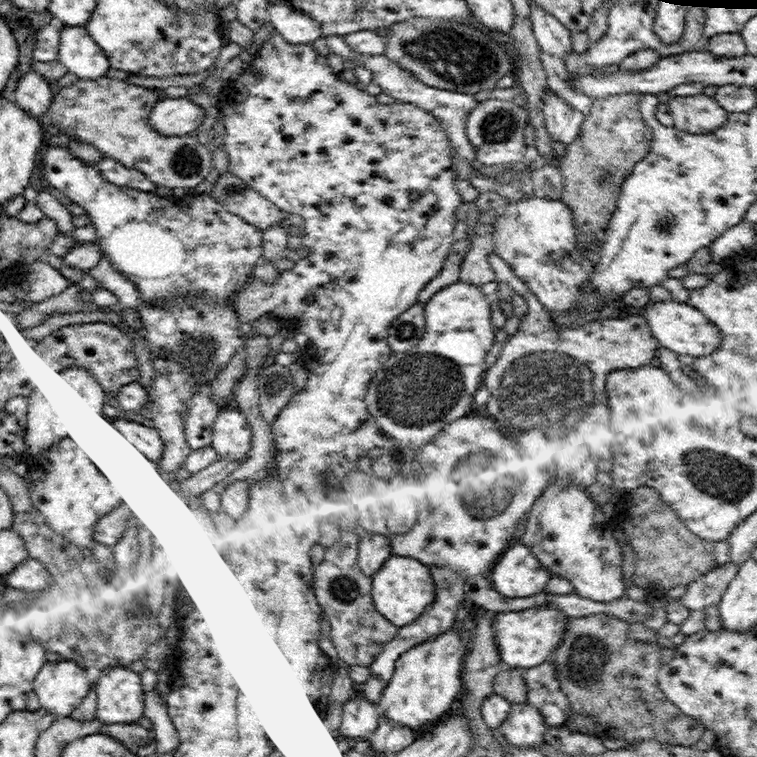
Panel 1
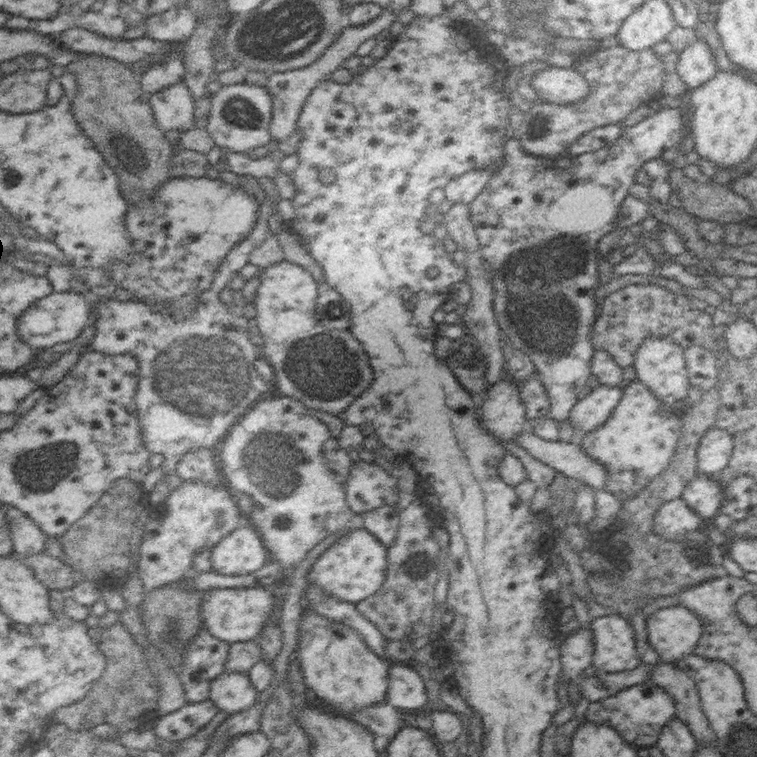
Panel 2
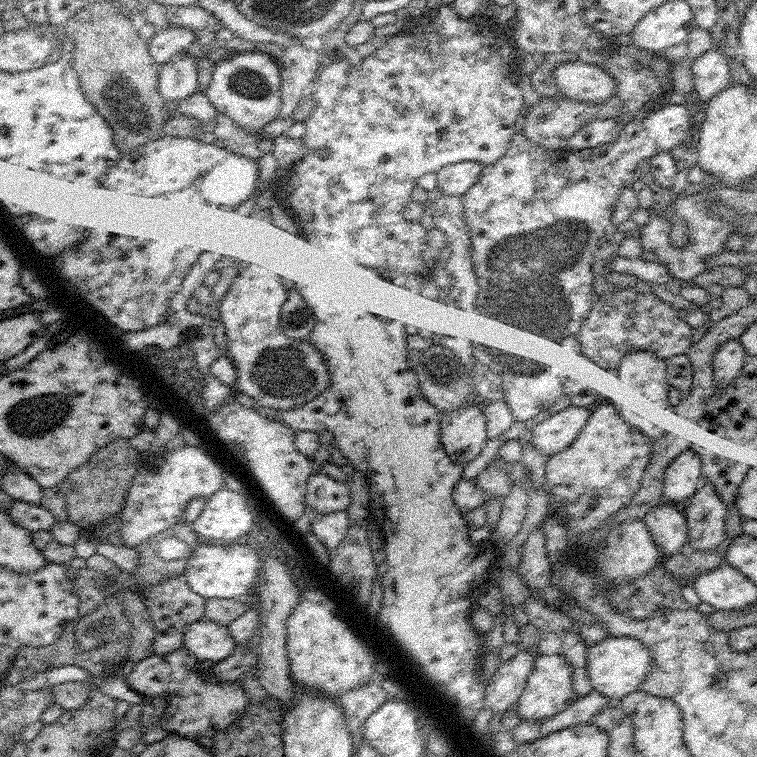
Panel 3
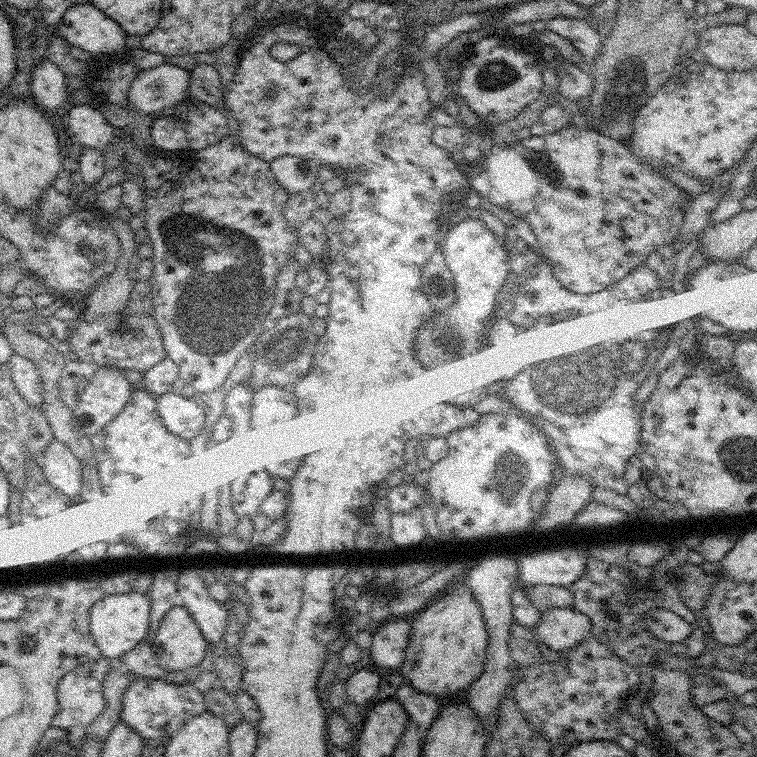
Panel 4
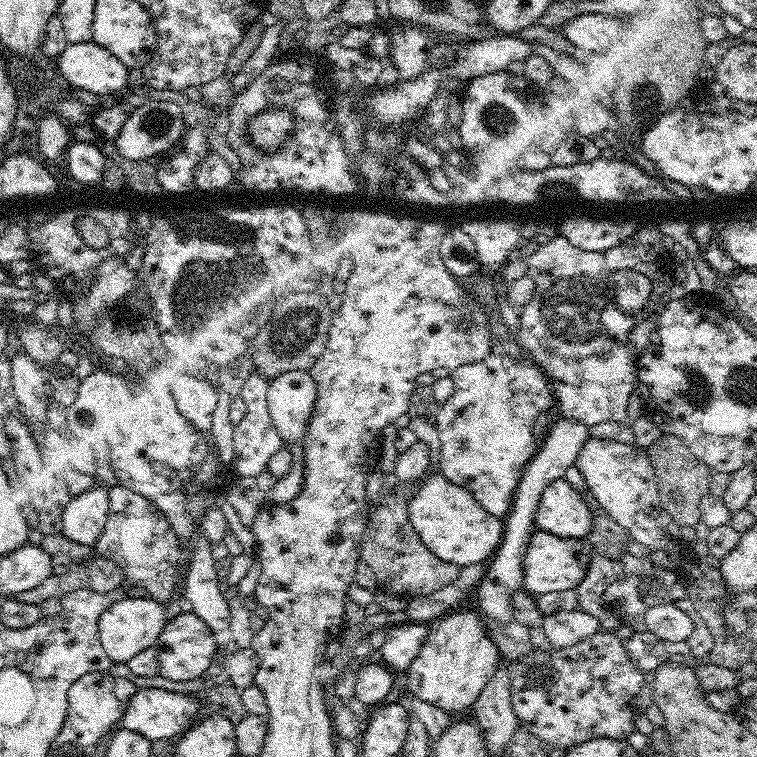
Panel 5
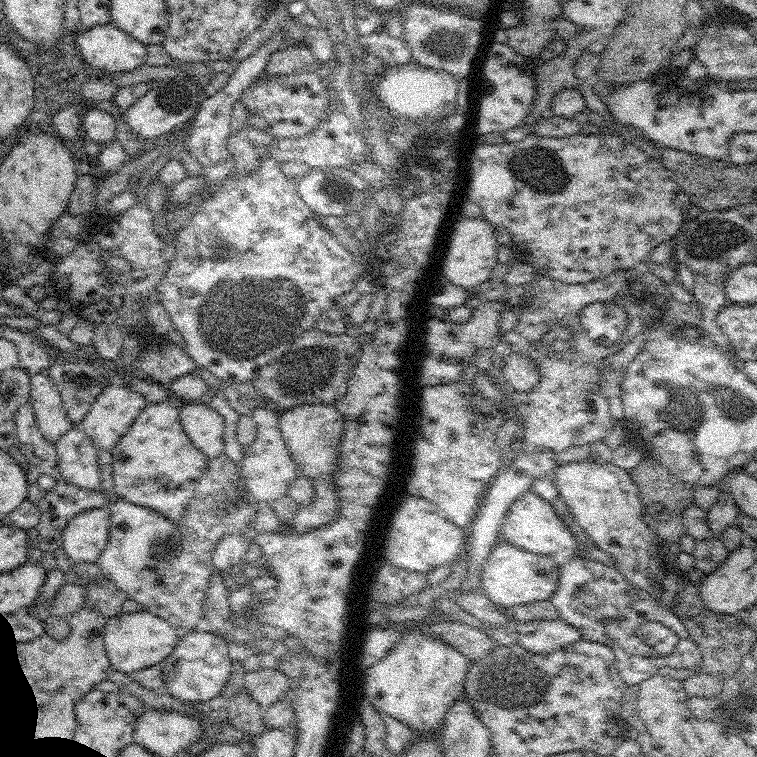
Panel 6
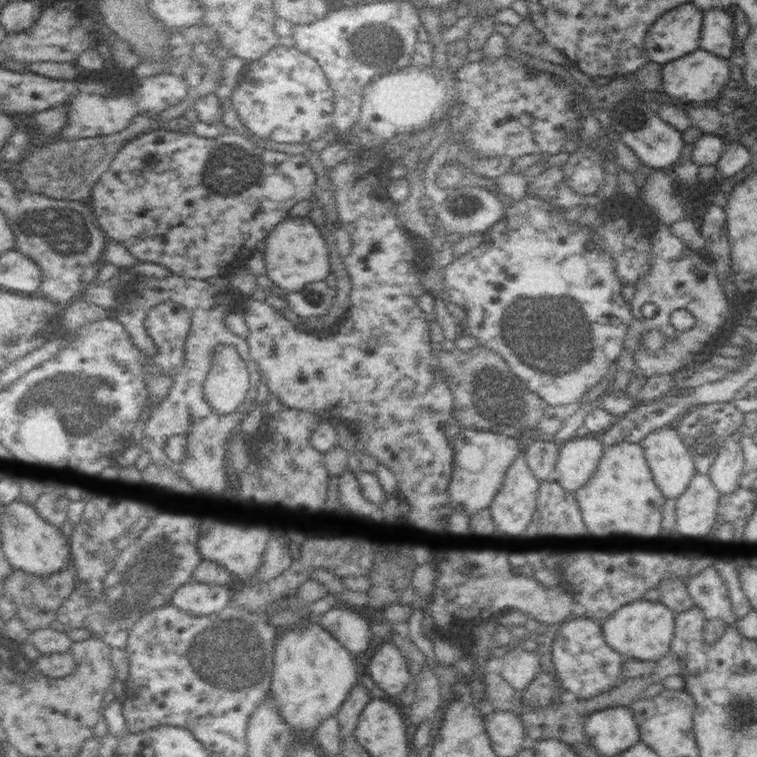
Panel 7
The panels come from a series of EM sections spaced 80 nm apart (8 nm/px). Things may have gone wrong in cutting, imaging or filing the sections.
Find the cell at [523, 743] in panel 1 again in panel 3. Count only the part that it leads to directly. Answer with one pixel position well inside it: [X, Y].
[208, 641]

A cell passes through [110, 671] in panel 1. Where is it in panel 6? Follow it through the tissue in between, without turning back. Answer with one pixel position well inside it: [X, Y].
[195, 672]

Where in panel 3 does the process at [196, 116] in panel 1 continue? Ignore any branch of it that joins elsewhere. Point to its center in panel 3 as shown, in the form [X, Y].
[578, 81]

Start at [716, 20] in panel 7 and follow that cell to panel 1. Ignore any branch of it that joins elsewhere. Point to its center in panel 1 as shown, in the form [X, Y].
[71, 4]

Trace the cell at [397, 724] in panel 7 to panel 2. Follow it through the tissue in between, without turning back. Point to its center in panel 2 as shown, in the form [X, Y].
[411, 756]

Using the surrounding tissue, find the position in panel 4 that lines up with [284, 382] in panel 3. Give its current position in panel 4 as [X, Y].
[444, 354]

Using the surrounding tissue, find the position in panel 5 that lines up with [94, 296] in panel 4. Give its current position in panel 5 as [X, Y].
[87, 275]

